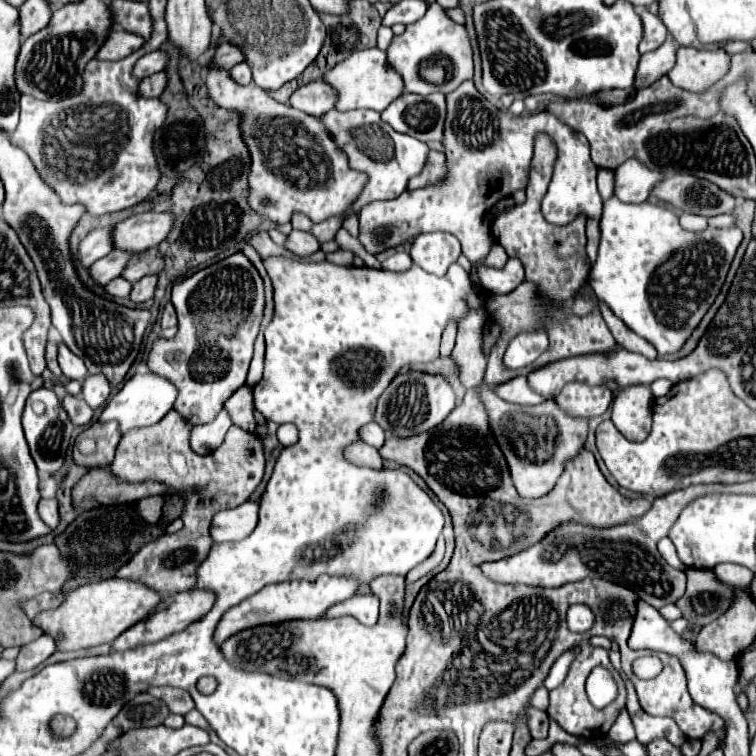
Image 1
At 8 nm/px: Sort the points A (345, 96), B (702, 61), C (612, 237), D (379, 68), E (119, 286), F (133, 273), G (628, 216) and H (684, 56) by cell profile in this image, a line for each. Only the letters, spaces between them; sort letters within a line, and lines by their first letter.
A D
B H
C G
E
F

